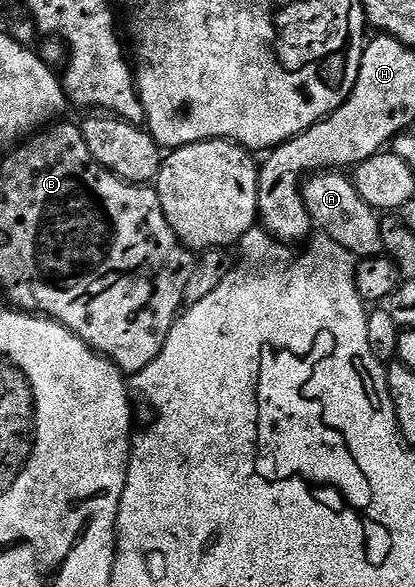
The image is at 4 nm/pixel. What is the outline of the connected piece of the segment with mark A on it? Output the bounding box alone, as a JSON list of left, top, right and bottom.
[302,173,383,259]

